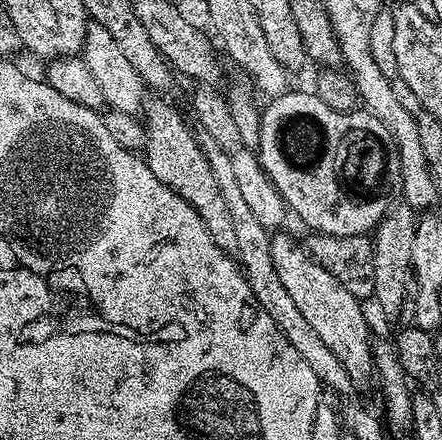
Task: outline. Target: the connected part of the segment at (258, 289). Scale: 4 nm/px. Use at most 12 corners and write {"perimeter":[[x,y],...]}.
{"perimeter":[[207,151],[237,240],[234,258],[273,317],[328,392],[349,373],[305,321],[273,265],[272,232],[249,210],[230,154]]}

